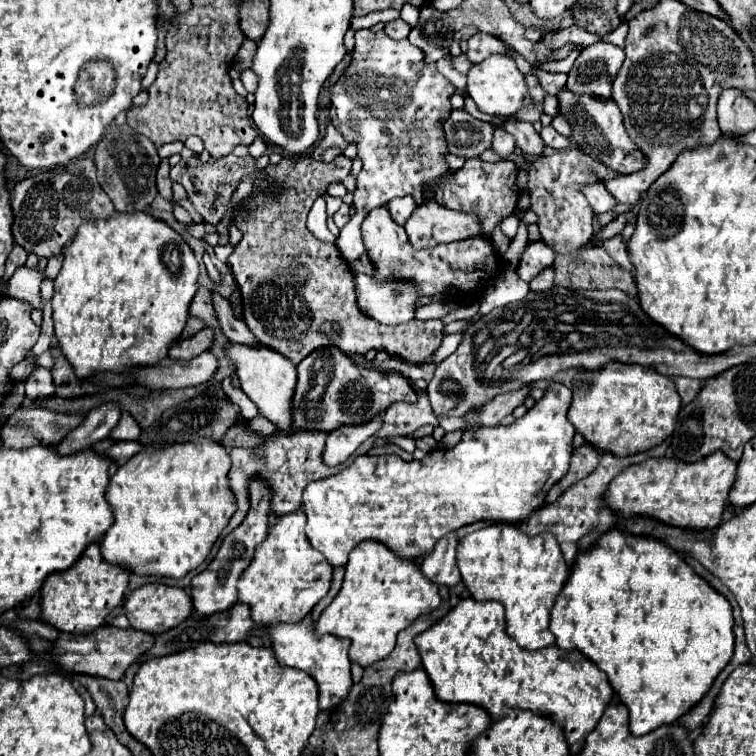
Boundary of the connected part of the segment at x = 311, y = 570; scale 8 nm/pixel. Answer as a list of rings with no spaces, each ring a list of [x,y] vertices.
[[[303,511],[277,517],[271,525],[267,539],[255,549],[255,557],[239,577],[239,601],[251,605],[255,623],[295,623],[303,619],[329,591],[333,567],[329,561],[307,543]]]

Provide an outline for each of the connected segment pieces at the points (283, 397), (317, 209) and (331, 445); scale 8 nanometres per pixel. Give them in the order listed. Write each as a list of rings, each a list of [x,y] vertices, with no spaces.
[[[227,341],[225,355],[235,367],[235,375],[241,381],[241,389],[245,395],[259,407],[259,413],[273,421],[279,429],[289,431],[291,429],[291,395],[297,381],[297,371],[293,361],[287,361],[281,353],[275,353],[273,349],[267,349],[265,345],[241,345]]]
[[[319,197],[311,211],[309,211],[309,217],[307,217],[307,229],[321,241],[327,241],[327,243],[335,243],[335,235],[327,229],[327,213],[325,213],[325,199]]]
[[[383,413],[375,417],[375,421],[367,421],[367,425],[343,425],[335,429],[335,433],[329,433],[323,461],[327,465],[337,465],[345,461],[365,439],[377,433],[379,425],[383,425]]]

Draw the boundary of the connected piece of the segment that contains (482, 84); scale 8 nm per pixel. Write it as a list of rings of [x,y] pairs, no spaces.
[[[491,55],[481,63],[475,63],[467,73],[467,93],[477,103],[479,111],[489,115],[515,115],[527,105],[529,93],[525,87],[525,77],[517,69],[509,55]]]

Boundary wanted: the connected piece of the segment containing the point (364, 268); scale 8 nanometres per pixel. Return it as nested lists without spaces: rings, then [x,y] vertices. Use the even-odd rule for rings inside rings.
[[[364,253],[360,260],[358,259],[356,263],[352,265],[361,274],[366,274],[369,276],[375,275],[375,267],[372,261],[369,259],[368,255]]]

